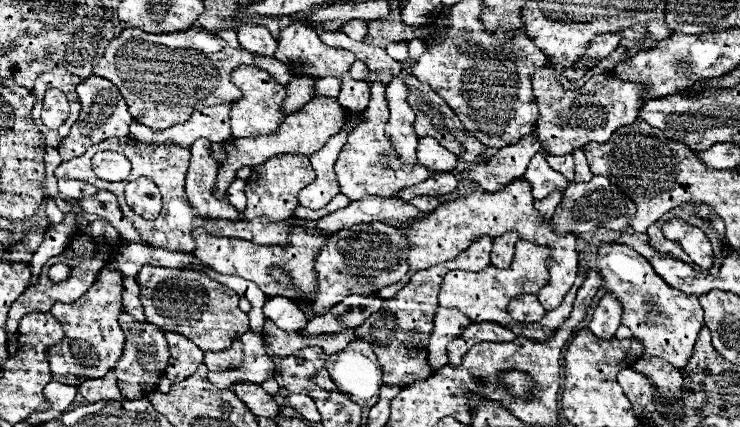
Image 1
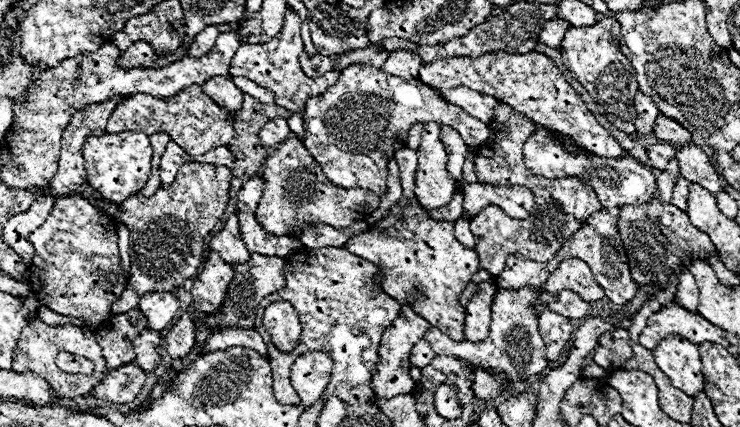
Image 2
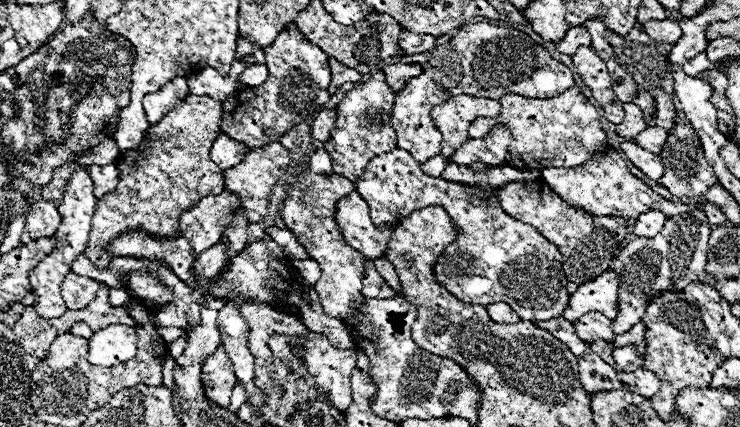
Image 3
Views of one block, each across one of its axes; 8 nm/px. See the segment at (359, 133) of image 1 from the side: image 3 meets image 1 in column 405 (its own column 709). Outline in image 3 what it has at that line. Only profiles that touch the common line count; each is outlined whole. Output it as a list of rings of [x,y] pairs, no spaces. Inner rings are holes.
[[[676,120],[674,128],[668,132],[666,144],[660,152],[660,160],[664,164],[664,174],[658,180],[658,184],[668,188],[678,198],[700,198],[700,196],[704,196],[704,192],[708,188],[712,188],[718,182],[712,172],[712,166],[708,164],[708,160],[704,156],[702,142],[700,142],[696,130],[682,120]]]

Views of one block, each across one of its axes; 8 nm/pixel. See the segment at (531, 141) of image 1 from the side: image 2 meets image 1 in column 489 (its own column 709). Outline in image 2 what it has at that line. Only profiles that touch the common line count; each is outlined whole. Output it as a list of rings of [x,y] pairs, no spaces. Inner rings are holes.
[[[698,146],[680,148],[676,152],[676,158],[678,158],[678,164],[680,164],[680,174],[686,180],[702,184],[702,188],[706,188],[712,194],[716,194],[718,190],[724,192],[720,174],[714,170],[710,158]]]

